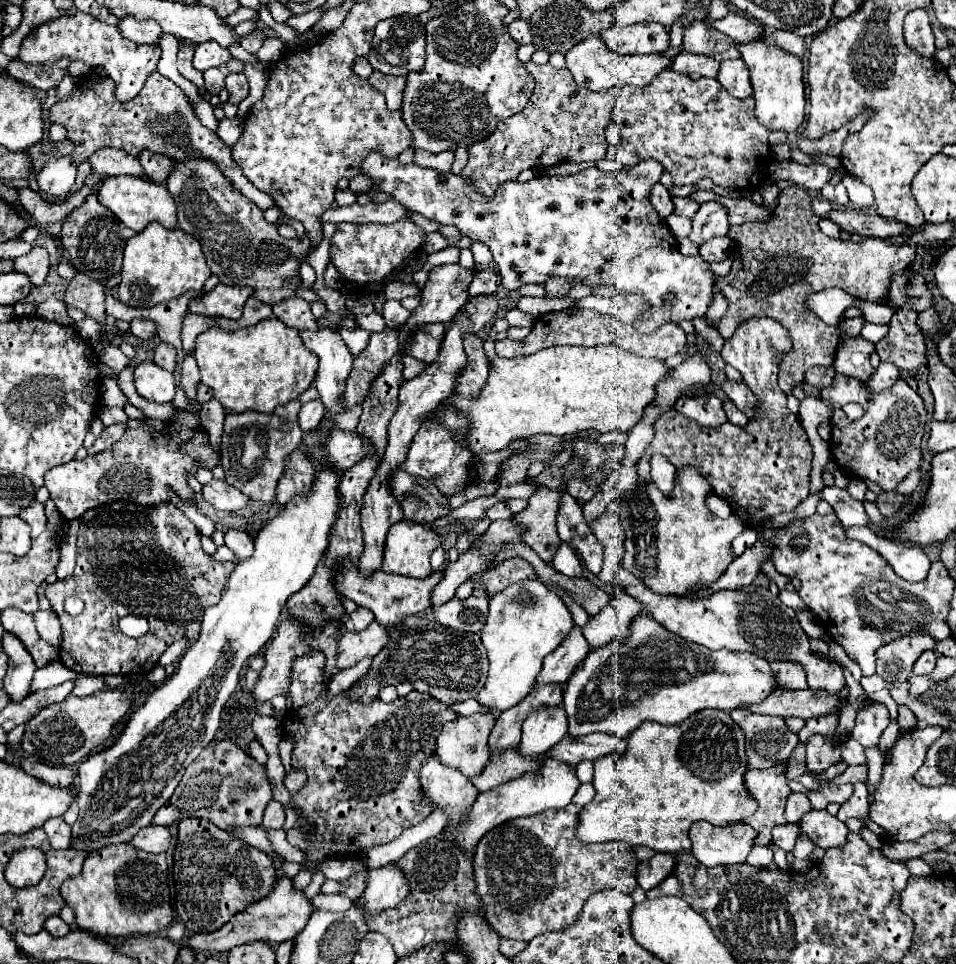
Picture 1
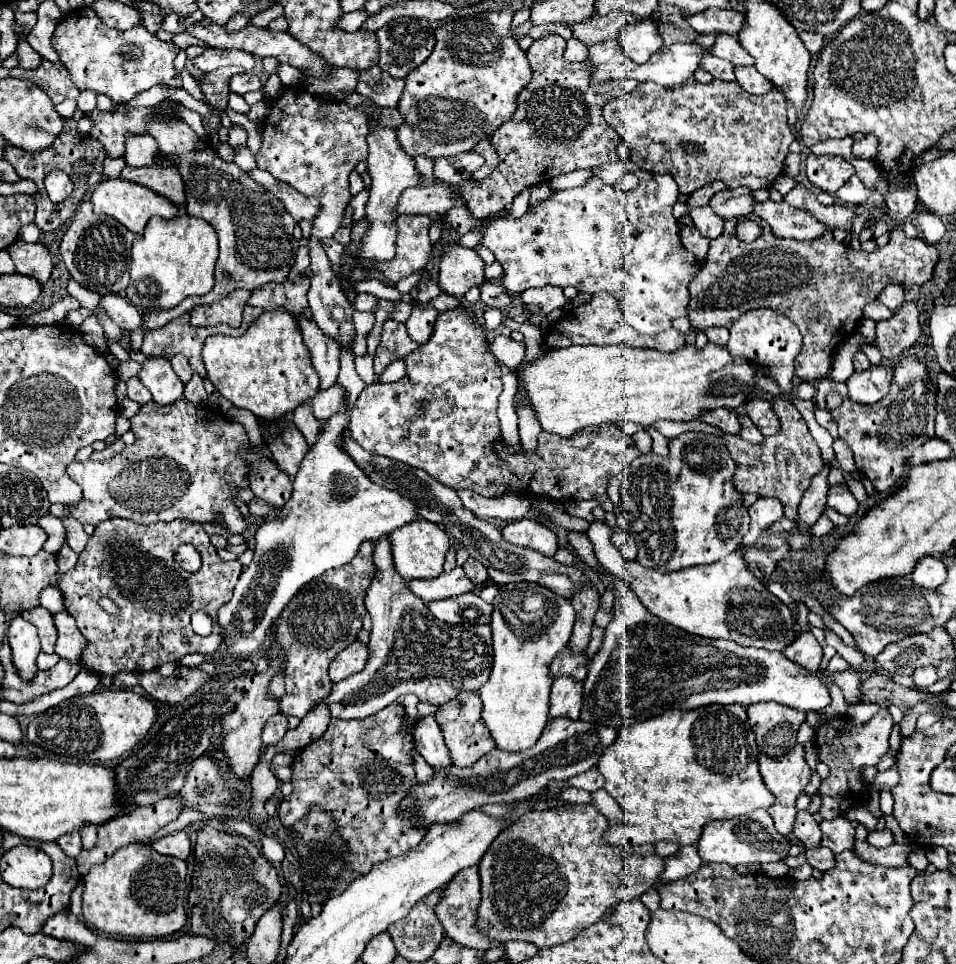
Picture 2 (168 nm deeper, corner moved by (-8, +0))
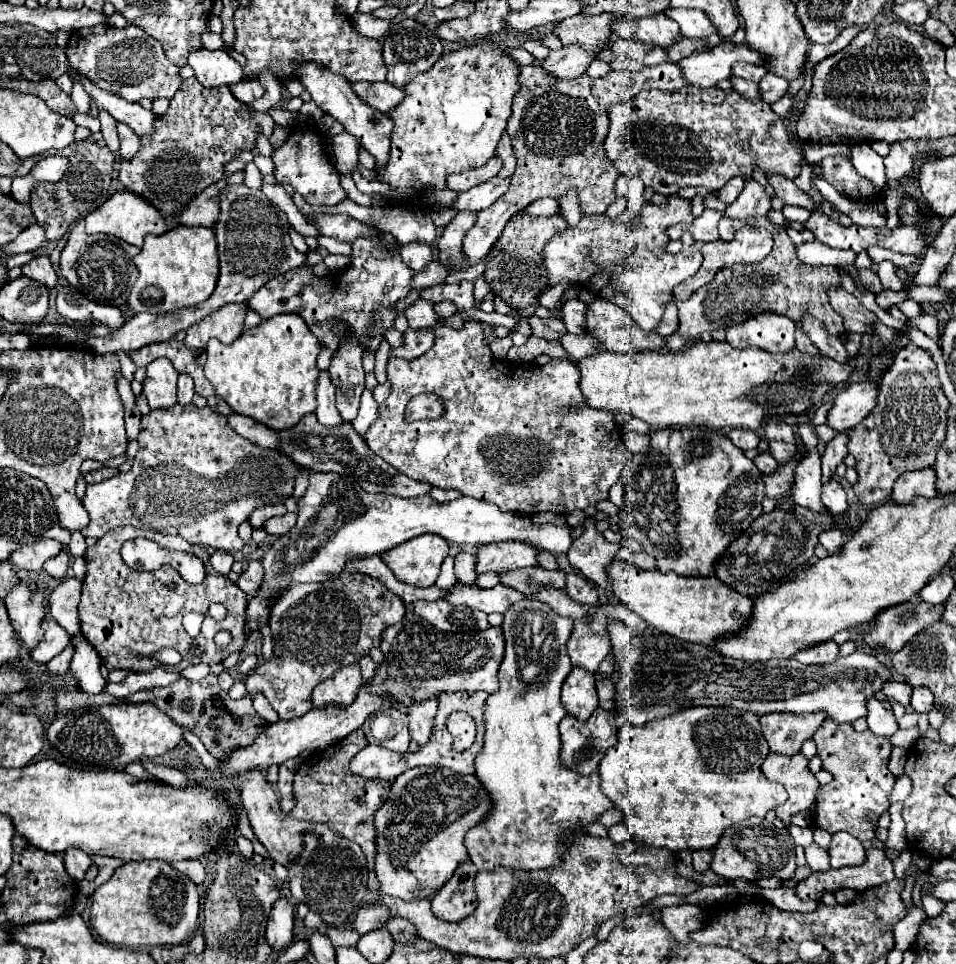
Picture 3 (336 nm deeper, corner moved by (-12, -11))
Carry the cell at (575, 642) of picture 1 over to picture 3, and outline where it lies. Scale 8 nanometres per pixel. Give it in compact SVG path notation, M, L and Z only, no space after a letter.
M566 573L566 593L570 599L578 603L588 603L588 605L598 605L598 593L596 589L578 573Z

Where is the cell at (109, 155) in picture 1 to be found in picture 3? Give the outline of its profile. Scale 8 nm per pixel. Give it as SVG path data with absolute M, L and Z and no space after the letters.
M226 181L214 183L204 193L200 193L192 203L176 217L176 223L188 225L188 227L214 227L216 219L220 215L220 191L226 187Z

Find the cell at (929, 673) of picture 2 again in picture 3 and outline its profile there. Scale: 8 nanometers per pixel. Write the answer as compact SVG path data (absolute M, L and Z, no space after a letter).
M914 687L910 705L916 713L930 713L934 709L934 695L926 687Z

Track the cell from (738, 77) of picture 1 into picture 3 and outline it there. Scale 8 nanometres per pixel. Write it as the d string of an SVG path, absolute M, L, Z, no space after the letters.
M766 73L764 79L760 81L760 91L762 91L762 99L766 103L774 103L778 101L780 97L784 97L788 93L788 87L790 83L780 77L780 75L774 75L774 73Z

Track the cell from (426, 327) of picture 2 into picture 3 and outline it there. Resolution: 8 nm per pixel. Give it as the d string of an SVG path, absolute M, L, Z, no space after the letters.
M416 299L412 305L406 307L404 311L408 325L412 329L424 329L424 327L434 327L436 325L436 313L434 313L434 303L426 299Z

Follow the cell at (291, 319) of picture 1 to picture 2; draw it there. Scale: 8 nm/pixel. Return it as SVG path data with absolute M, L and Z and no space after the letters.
M298 318L298 324L304 336L304 344L312 352L312 362L320 376L320 388L334 386L340 368L340 344L324 334L310 318Z

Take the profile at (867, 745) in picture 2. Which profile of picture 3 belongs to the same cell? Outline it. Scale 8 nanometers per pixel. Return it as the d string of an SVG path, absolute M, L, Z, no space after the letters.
M826 719L816 731L814 741L818 745L818 755L822 757L822 767L832 773L832 781L822 785L816 795L816 807L810 821L816 829L828 833L846 831L860 841L872 841L878 829L878 819L890 807L890 791L896 777L888 769L888 759L892 745L884 737L876 737L870 731L858 733L852 725L840 725Z

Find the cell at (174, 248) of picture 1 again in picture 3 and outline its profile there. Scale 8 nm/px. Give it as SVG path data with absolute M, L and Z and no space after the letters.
M176 225L160 237L144 237L142 251L134 257L138 281L128 295L128 307L134 313L168 313L180 307L192 307L206 301L218 279L216 235L206 227Z

